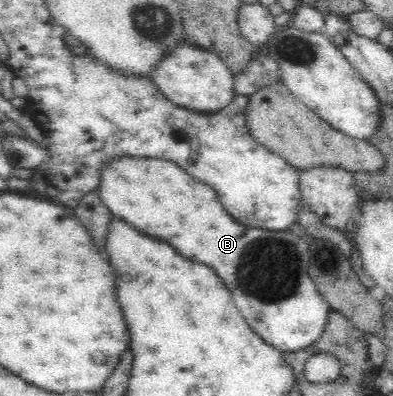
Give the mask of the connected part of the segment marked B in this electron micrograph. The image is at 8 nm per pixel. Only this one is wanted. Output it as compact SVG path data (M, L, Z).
M119 158L119 160L113 160L111 164L107 164L103 170L101 170L101 182L96 188L98 190L99 198L103 201L103 204L109 209L109 212L113 217L123 220L124 223L131 225L135 228L136 232L145 234L150 238L155 238L160 242L169 244L179 255L189 259L191 261L197 261L201 264L207 265L207 267L213 269L223 284L229 289L235 306L239 309L239 312L246 318L248 325L253 329L255 334L258 334L267 344L273 346L277 350L284 352L295 352L303 350L315 344L321 338L325 326L327 326L328 316L331 308L328 304L325 304L322 294L319 293L315 283L311 280L311 276L307 274L309 270L309 244L302 240L299 235L293 234L293 232L283 230L283 232L261 230L260 228L250 227L247 225L241 225L237 222L224 208L215 191L211 187L197 181L192 178L187 172L184 172L177 164L171 163L169 160L158 160L157 158Z

